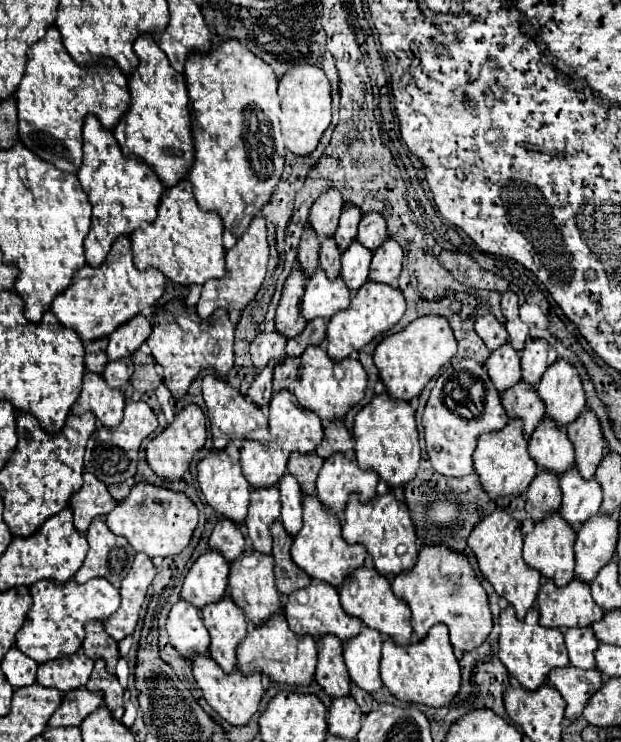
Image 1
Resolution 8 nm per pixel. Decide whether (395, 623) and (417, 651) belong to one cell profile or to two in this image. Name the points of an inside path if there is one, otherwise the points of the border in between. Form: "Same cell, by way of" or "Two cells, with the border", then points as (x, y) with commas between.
Two cells, with the border (384, 636), (390, 637), (391, 641), (395, 642), (395, 645), (400, 646), (409, 645), (409, 643), (411, 643), (411, 641), (415, 639)

